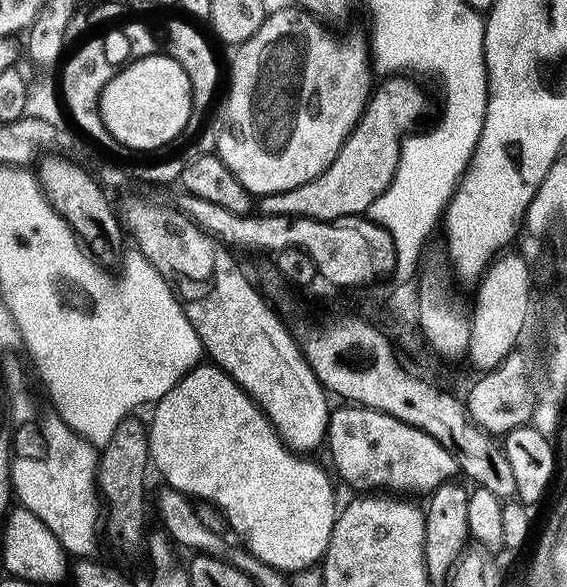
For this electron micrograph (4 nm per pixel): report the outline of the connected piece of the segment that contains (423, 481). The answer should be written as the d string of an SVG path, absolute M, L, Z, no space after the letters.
M342 407L331 412L327 444L336 475L338 471L337 478L356 489L355 492L407 489L410 493L422 493L426 497L461 474L458 461L449 448L440 445L422 430L368 407Z

